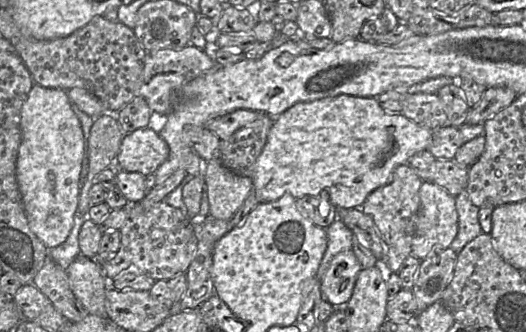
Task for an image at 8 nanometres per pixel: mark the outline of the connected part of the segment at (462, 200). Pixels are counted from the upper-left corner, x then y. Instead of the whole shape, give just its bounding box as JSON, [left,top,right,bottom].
[449,189,482,253]

